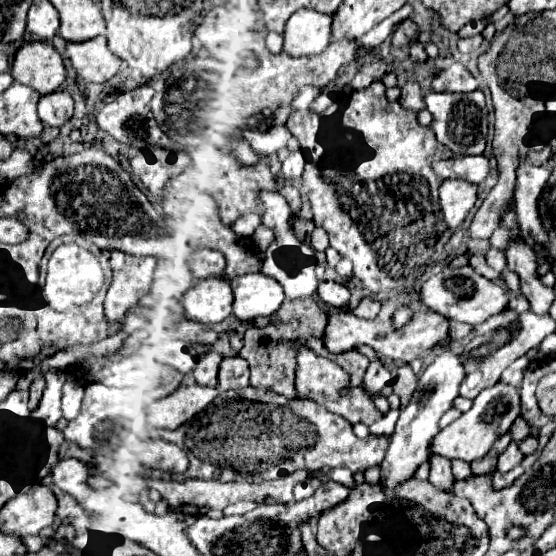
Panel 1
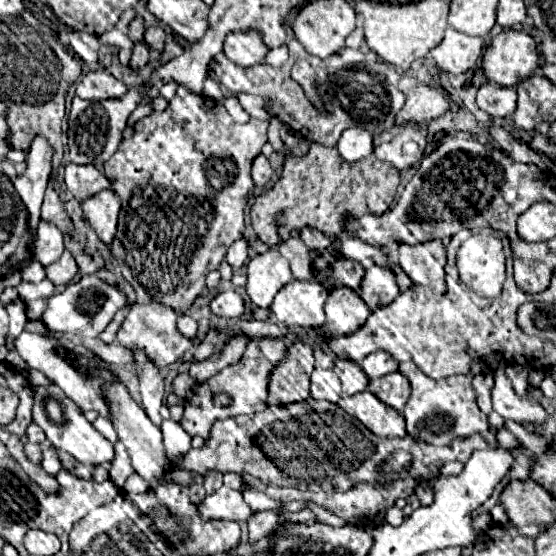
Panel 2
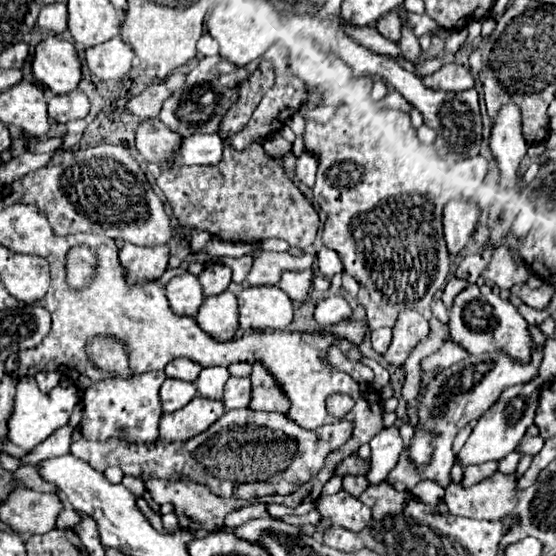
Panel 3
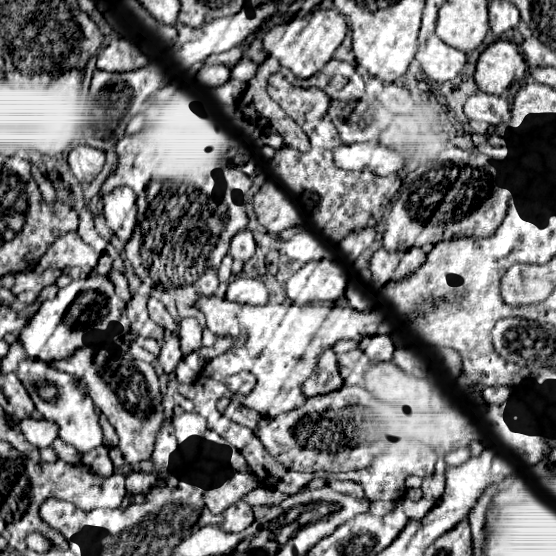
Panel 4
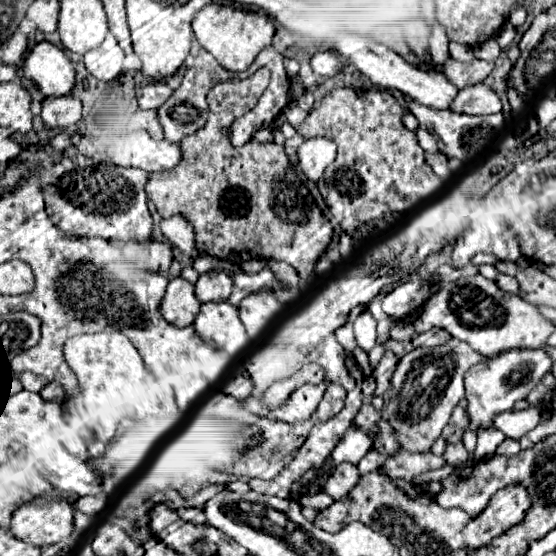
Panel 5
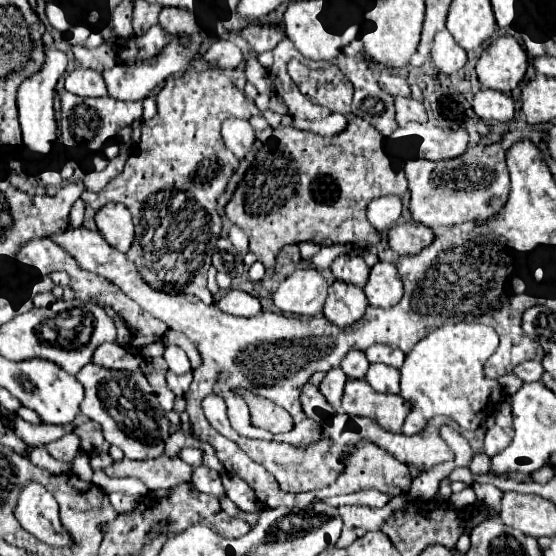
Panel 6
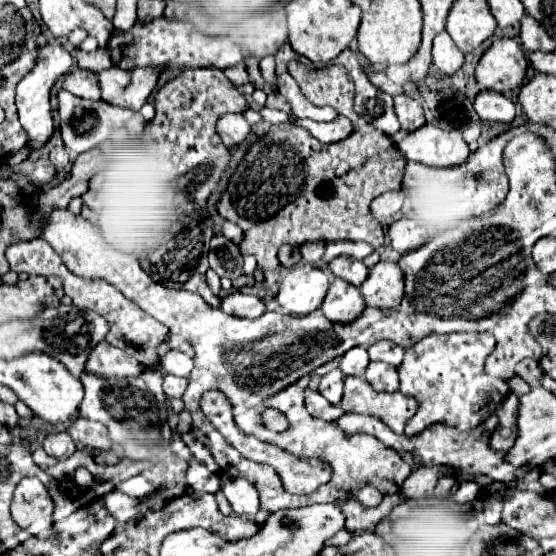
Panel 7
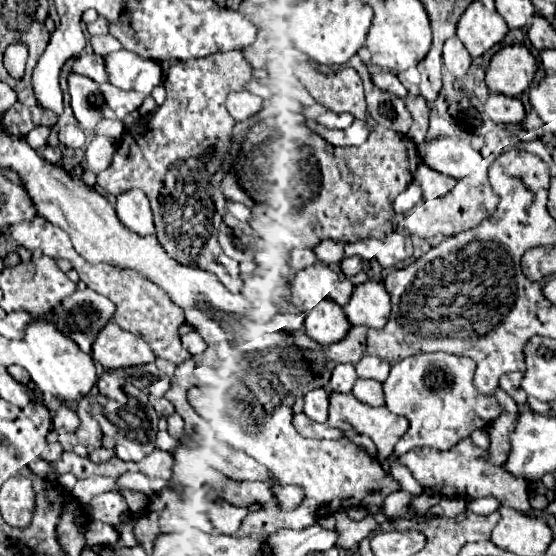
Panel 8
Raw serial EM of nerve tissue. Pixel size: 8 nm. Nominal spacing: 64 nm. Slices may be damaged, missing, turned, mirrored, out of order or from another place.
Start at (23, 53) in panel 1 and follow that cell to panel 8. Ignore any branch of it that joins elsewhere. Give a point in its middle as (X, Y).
(510, 71)

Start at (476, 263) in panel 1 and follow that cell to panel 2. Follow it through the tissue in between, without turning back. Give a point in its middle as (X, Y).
(88, 264)

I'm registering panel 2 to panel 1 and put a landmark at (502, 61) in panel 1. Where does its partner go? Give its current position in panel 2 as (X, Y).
(55, 71)

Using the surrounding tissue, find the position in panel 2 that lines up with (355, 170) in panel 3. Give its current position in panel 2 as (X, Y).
(208, 164)

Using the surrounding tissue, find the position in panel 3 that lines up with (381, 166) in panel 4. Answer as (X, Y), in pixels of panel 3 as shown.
(169, 162)

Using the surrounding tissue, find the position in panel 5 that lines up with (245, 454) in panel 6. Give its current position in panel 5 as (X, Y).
(307, 442)

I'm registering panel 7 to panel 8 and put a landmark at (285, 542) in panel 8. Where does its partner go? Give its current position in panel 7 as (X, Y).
(299, 524)

